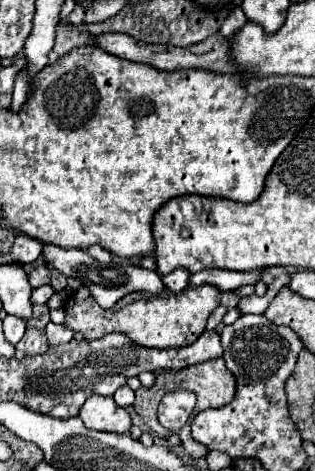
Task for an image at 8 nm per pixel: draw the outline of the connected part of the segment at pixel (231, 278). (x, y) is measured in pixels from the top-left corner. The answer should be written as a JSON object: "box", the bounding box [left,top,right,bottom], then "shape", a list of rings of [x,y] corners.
{"box":[191,270,263,290],"shape":[[[201,270],[191,276],[191,286],[201,286],[201,284],[213,284],[219,290],[235,290],[245,284],[255,284],[261,278],[263,270],[253,270],[253,272],[233,272],[233,270]]]}

